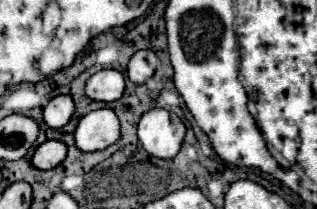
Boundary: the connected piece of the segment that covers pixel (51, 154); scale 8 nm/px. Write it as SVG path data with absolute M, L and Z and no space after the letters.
M46 141L42 143L34 155L32 155L32 165L36 169L54 169L58 167L66 157L66 145L62 141Z

